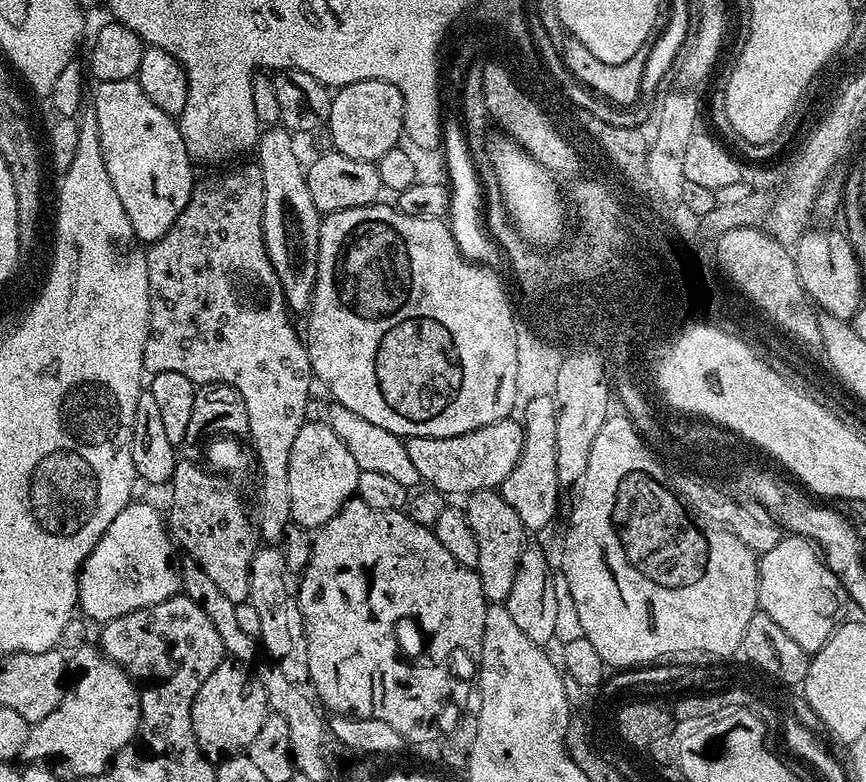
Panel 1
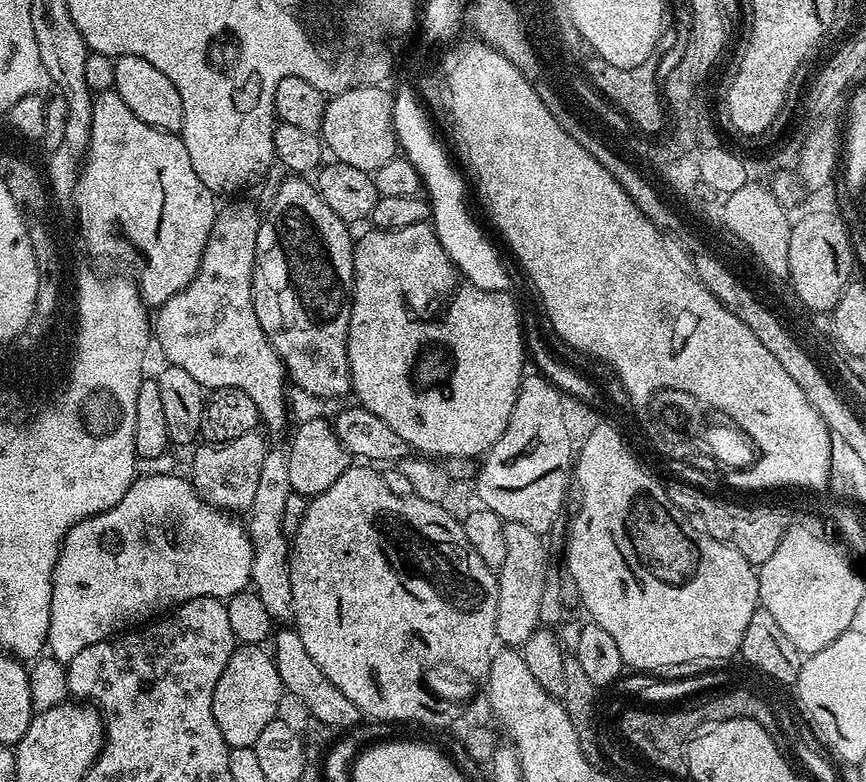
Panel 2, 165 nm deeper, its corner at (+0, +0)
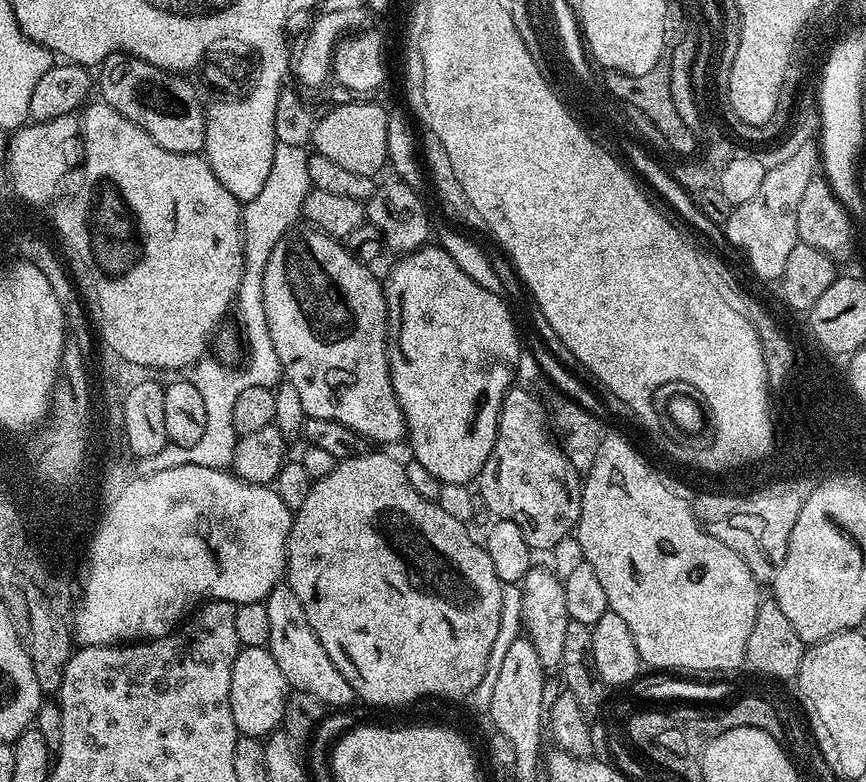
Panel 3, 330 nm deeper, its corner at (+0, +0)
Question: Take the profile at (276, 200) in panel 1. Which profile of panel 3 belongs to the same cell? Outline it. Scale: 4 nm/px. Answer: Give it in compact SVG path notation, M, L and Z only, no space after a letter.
M311 226L300 227L289 228L278 246L274 246L262 282L266 326L270 326L274 350L278 350L283 379L298 390L305 416L342 422L342 426L350 426L357 436L365 441L373 440L376 446L403 441L406 436L404 412L392 393L388 375L386 336L384 340L385 285L381 281L379 284L371 272L373 269L351 256L337 237L327 236Z

